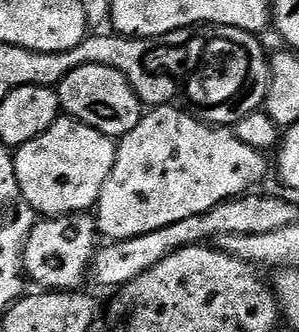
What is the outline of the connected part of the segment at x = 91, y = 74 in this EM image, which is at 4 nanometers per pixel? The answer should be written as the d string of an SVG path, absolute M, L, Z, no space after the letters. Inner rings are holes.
M85 65L84 67L73 69L73 73L69 73L69 77L65 77L59 82L57 90L59 92L59 106L70 118L79 119L85 125L89 125L106 135L112 137L128 135L140 121L141 104L138 97L135 96L134 89L132 89L129 81L121 72L112 67Z

